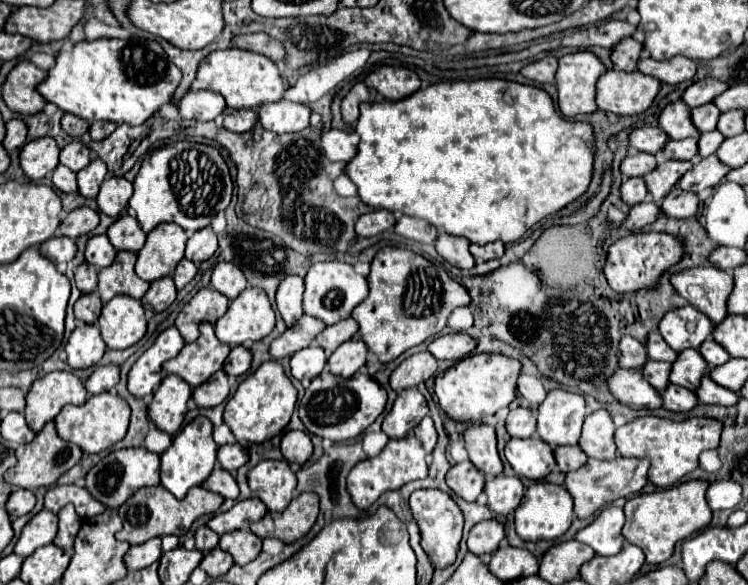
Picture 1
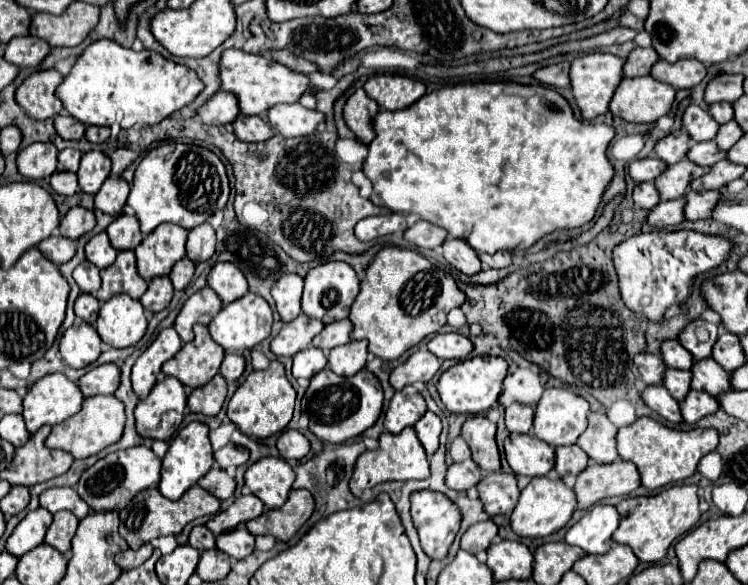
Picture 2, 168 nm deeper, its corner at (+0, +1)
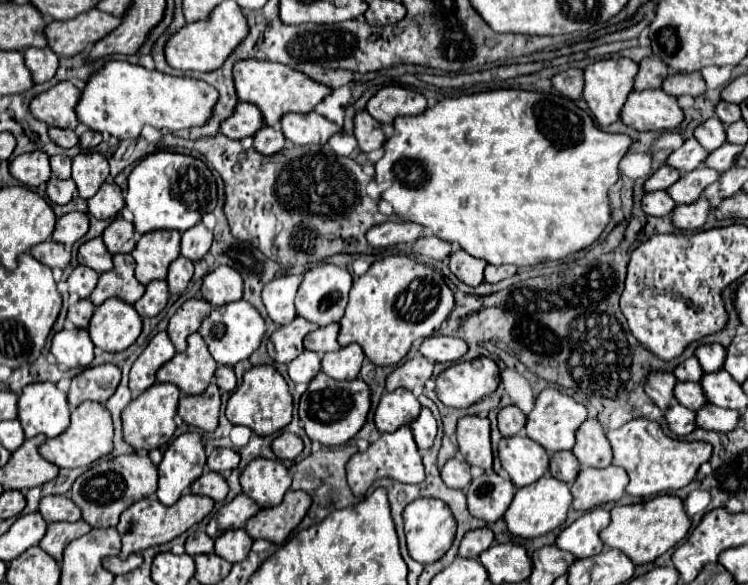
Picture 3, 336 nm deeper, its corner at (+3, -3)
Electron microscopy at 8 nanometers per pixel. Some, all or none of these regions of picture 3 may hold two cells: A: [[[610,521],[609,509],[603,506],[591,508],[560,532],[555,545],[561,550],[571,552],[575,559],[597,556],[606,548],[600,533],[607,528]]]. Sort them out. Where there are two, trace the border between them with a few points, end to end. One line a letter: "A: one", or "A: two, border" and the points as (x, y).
A: one

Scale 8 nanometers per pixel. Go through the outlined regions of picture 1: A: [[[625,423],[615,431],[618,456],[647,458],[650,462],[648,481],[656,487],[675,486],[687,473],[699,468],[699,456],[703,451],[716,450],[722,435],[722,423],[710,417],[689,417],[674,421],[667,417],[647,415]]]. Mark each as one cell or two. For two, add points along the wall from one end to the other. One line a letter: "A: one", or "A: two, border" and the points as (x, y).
A: one

